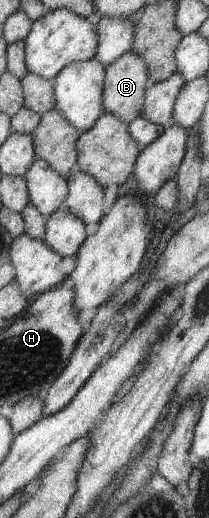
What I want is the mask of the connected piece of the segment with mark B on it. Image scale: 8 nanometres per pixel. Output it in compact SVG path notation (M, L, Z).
M132 50L107 65L105 80L105 112L117 114L130 124L143 114L147 88L154 82L147 60Z

